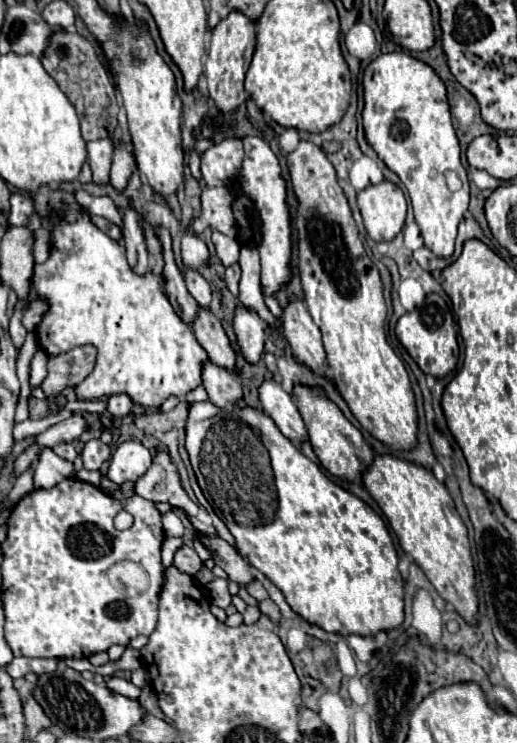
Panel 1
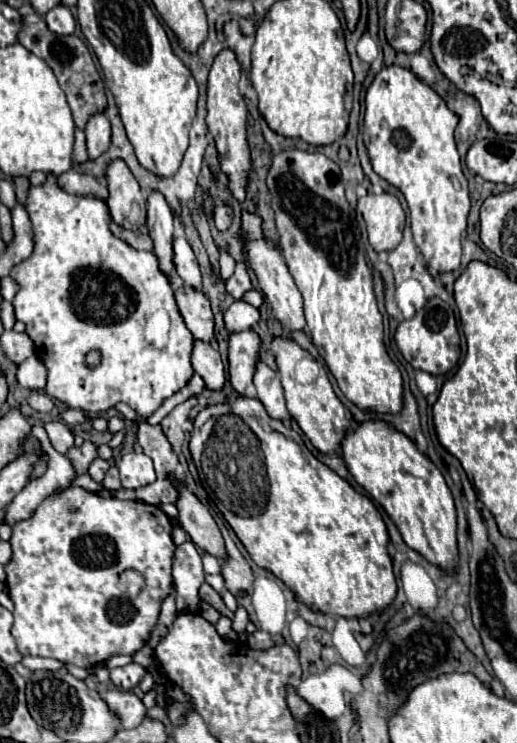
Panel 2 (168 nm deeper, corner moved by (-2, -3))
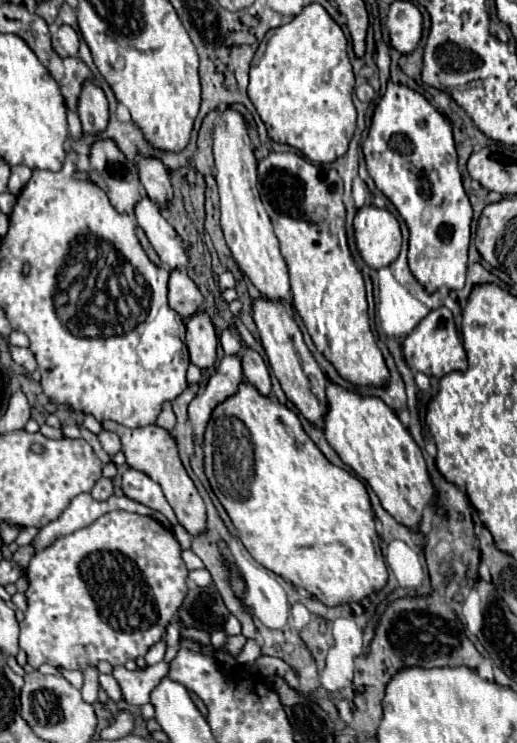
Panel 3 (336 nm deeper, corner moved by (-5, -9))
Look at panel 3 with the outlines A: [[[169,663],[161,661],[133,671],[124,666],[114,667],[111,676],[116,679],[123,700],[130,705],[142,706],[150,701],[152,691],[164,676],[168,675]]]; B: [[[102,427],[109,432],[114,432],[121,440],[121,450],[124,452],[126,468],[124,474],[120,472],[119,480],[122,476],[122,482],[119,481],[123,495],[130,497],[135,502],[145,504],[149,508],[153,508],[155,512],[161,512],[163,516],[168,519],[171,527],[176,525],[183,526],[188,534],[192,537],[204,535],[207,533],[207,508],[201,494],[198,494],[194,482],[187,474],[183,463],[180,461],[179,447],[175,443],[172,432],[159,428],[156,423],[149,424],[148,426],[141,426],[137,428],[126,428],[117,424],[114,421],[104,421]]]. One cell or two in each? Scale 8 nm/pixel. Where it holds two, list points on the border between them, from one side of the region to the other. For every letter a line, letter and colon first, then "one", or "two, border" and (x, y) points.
A: one
B: two, border (126, 467), (140, 469), (161, 487), (163, 496), (169, 503), (179, 524)

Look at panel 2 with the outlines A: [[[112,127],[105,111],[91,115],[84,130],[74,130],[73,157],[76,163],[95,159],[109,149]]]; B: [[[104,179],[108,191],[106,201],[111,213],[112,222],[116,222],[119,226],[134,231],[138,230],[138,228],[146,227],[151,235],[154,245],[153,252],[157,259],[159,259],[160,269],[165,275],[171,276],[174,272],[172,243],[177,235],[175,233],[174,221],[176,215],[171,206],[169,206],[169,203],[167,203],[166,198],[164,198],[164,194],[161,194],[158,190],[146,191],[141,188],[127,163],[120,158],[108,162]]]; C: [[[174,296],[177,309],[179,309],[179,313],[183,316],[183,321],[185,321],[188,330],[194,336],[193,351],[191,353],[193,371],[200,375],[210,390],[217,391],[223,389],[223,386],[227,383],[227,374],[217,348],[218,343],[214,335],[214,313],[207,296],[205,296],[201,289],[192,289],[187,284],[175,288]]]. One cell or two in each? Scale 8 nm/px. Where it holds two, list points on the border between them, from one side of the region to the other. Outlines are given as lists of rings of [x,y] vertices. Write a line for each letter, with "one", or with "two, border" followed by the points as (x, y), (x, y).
A: two, border (84, 130), (85, 144), (88, 158)
B: two, border (147, 191), (145, 195), (146, 226)
C: two, border (194, 339), (198, 338), (209, 341), (216, 348)

